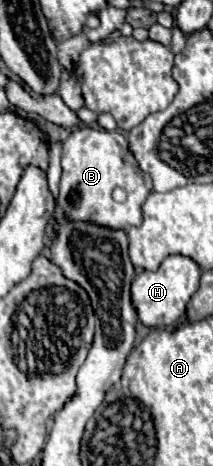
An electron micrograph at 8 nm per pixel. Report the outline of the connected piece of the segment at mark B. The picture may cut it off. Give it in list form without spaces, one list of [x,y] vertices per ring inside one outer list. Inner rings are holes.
[[[80,126],[70,134],[70,138],[62,144],[62,180],[60,180],[60,196],[58,204],[64,210],[64,218],[68,222],[72,220],[84,220],[94,222],[112,230],[126,230],[130,226],[142,224],[142,204],[152,192],[152,180],[148,174],[144,174],[134,158],[128,154],[128,142],[120,132],[108,132],[108,130],[96,130],[88,126]],[[114,190],[124,190],[124,202],[114,200]]]

